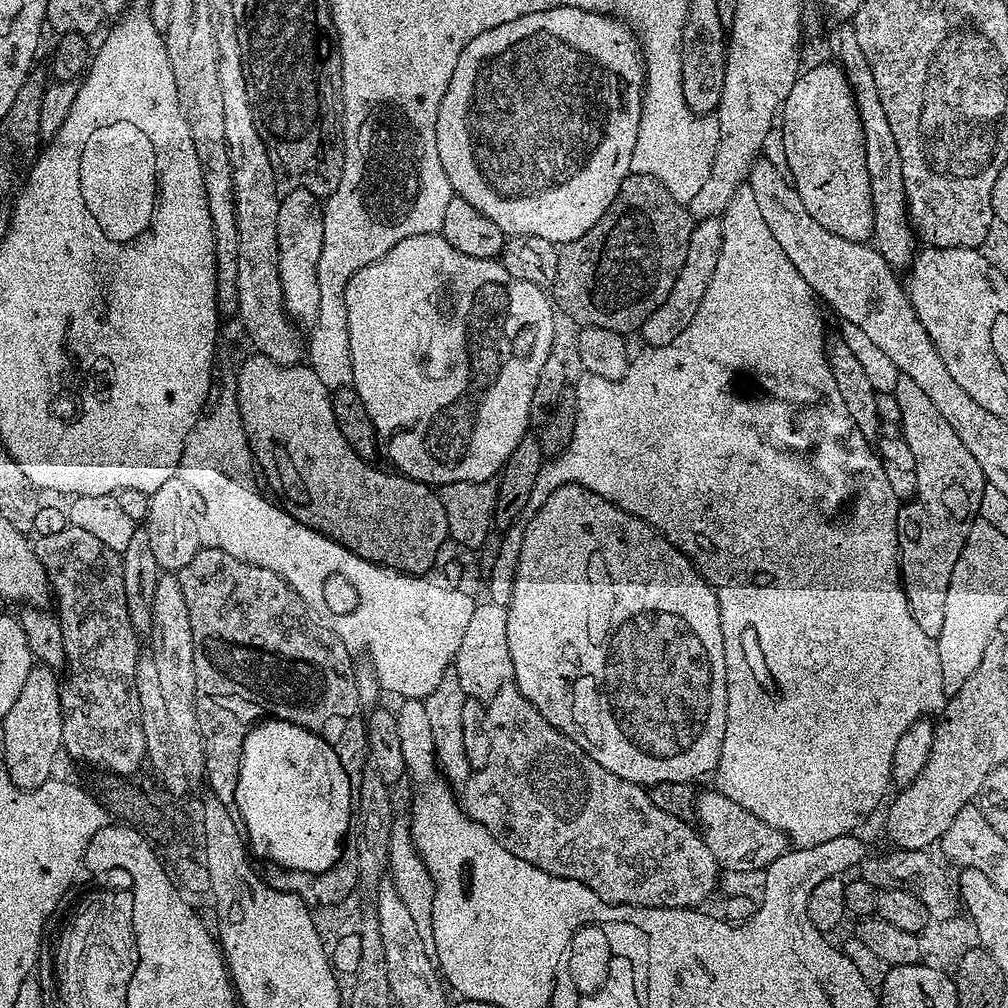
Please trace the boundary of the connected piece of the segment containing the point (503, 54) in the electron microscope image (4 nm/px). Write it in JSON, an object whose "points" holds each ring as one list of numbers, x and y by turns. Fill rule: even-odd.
{"points":[[555,8,514,18,514,22,502,22,502,26,494,26,494,30,478,34,478,38,474,38,474,42,462,50,458,66,454,66,450,86,446,86,446,94,442,98,442,106,438,106,436,119,436,142,442,170,446,170,446,178,450,178,453,193,470,202,474,210,482,210,482,214,486,214,494,226,503,230,505,237,537,236,557,246,569,244,571,240,582,238,582,234,586,234,586,230,590,230,590,226,594,226,598,218,606,214,622,182,632,172,630,158,638,138,643,91,644,54,640,50,640,41,636,39,636,33,619,19,590,10]]}

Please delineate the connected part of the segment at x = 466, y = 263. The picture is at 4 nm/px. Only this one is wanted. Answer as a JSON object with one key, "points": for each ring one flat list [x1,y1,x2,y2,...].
{"points":[[414,234,414,238,402,238,394,250,390,250,378,262,362,266,358,274,350,278,344,295,346,322,350,330,350,358,354,366,351,387,365,407,365,412,376,431,376,439,382,452,388,455,395,471,429,486,450,482,482,482,492,480,503,469,504,463,514,454,518,442,530,432,530,398,534,398,534,385,546,358,553,355,552,343,556,340,556,316,553,301,543,288,534,282,521,282,507,272,499,259,470,258,446,242,443,234]]}

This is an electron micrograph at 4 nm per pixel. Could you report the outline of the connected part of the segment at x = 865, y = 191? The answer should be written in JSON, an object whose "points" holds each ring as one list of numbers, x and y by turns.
{"points":[[835,62,807,68,797,75,790,94,784,99,782,119,778,124,786,146,787,175,798,198,802,198,806,205,810,218,815,218,824,229,830,230,830,234,838,234,838,238,859,244,869,243,874,230,874,202,870,196,870,173,866,168,862,122,858,118,852,87,844,69]]}

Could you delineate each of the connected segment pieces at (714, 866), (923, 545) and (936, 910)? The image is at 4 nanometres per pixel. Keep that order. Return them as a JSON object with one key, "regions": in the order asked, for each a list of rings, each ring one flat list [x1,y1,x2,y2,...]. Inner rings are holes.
{"regions":[[[515,683,504,684,502,690,498,690,498,694,494,694,494,698,487,701,486,707,488,729,490,730,490,762,486,762,486,766,475,769,468,777,468,781,462,785,462,792,464,792,462,807,470,819,486,826,486,830,490,830,492,837,506,850,510,850,510,854,538,866,538,870,546,870,546,874,582,882,587,888,594,890,594,894,598,894,598,898,602,898,608,905,627,906,632,910,638,908,694,908,703,905,717,891,717,889,715,890,716,879,722,876,721,866,714,858,714,854,710,854,710,846,706,846,699,831,689,821,679,820,674,818,674,814,665,814,663,810,658,810,658,806,654,806,654,802,650,802,647,791,641,785,626,782,622,778,618,778,618,774,610,774,606,770,606,766,598,766,598,762,594,762,594,758,590,758,588,752,579,748,566,734,562,734,554,726,550,726,550,722,546,722,546,718,542,718,542,714,538,714,536,707,521,694]],[[899,375,894,393,901,411,898,428,906,446,910,446,910,451,914,454,918,470,918,490,915,496,901,507,898,514,900,574,910,614,914,614,914,622,918,622,918,627,934,638,942,634,942,621,946,618,946,590,950,590,950,574,954,574,954,562,958,562,958,554,962,554,962,546,966,546,966,534,970,534,970,526,980,515,980,503,986,481,978,462,974,462,970,450,966,450,966,445,962,443,962,438,954,434,950,422,946,422,946,418,938,414,934,402,926,398,925,392,910,377]],[[893,847,890,852,880,852,877,856,865,855,858,869,859,879,870,882,877,890,906,890,926,906,929,917,934,919,954,919,961,911,962,905,957,885,948,877,949,869,939,859,931,860,927,851]]]}

